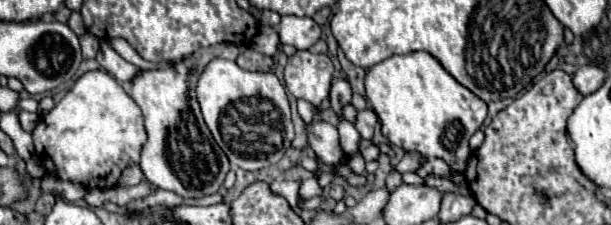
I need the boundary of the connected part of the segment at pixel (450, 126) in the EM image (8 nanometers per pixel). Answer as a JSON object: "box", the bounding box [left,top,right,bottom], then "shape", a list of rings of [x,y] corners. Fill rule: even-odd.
{"box":[366,52,488,170],"shape":[[[428,52],[390,56],[368,70],[366,96],[382,122],[384,136],[398,148],[442,158],[452,170],[464,170],[470,158],[470,136],[484,124],[488,106],[456,82]]]}

